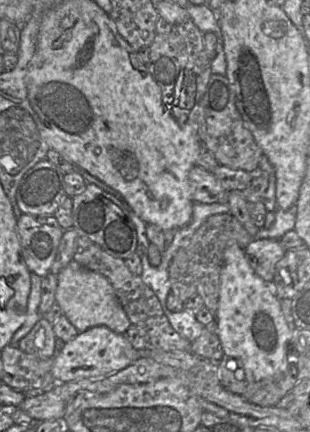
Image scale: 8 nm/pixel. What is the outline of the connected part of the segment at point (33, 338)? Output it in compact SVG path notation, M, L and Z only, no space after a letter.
M44 317L34 325L31 331L18 342L18 348L29 357L36 359L54 358L56 336L51 324Z

